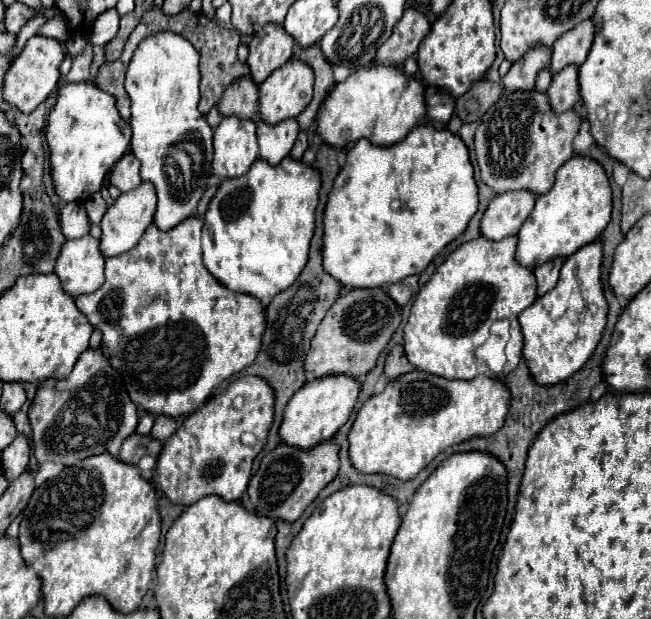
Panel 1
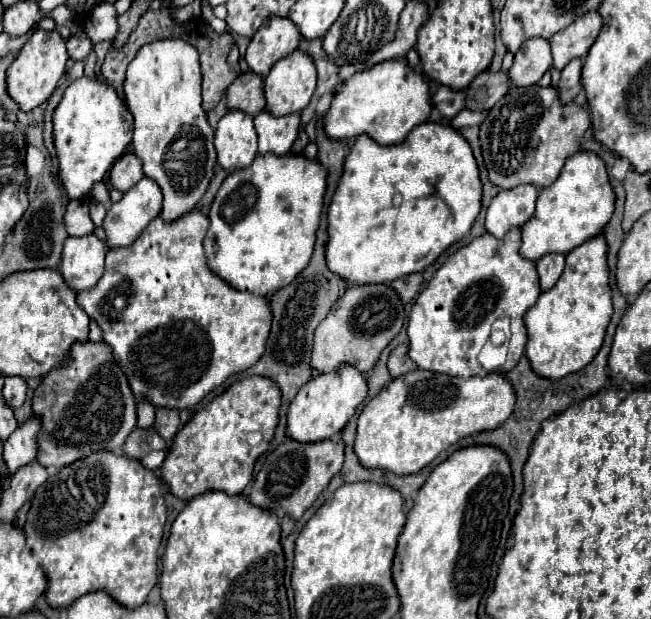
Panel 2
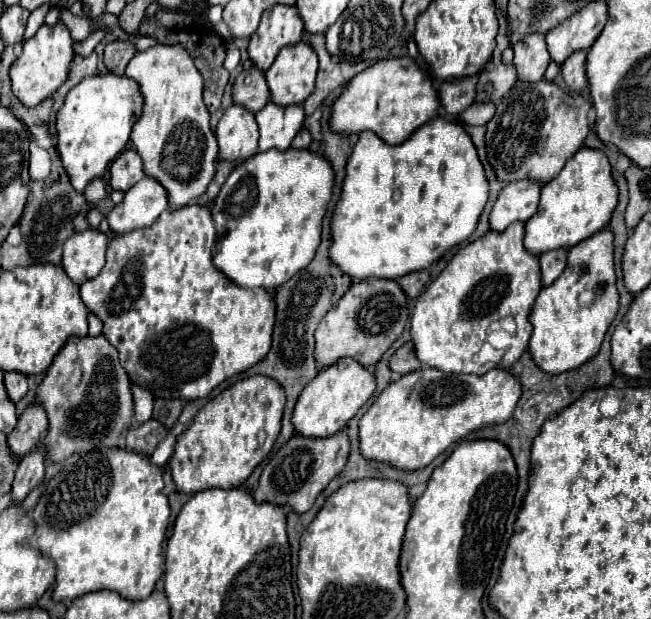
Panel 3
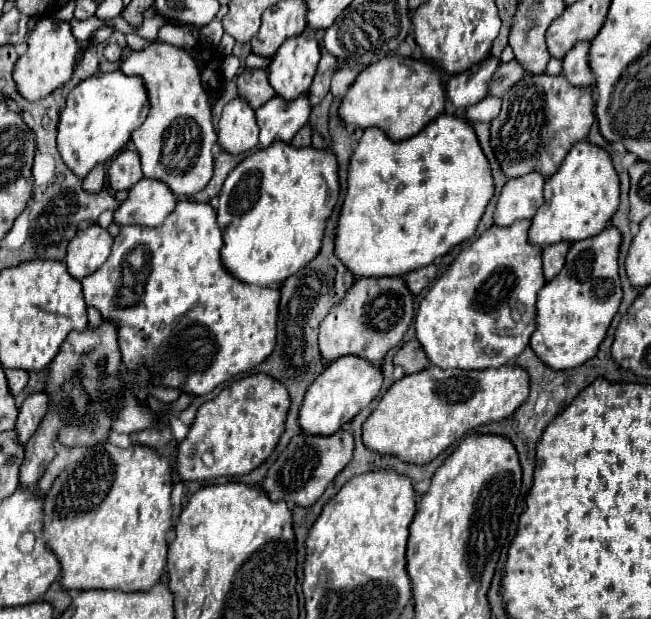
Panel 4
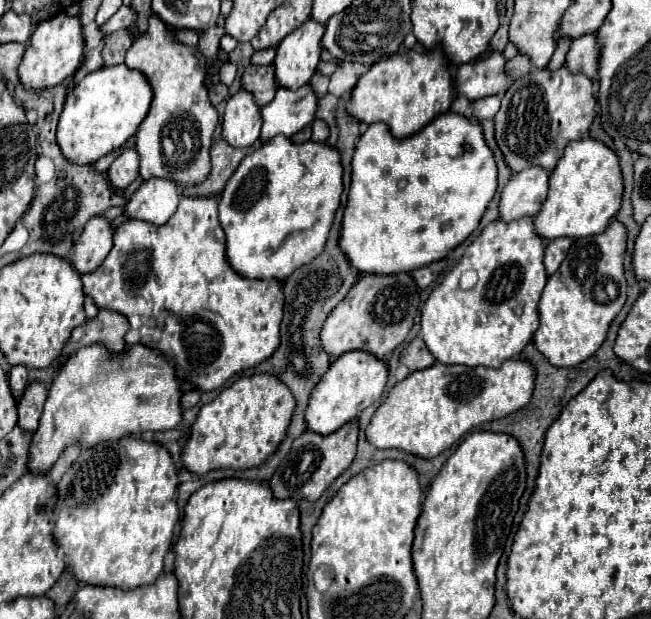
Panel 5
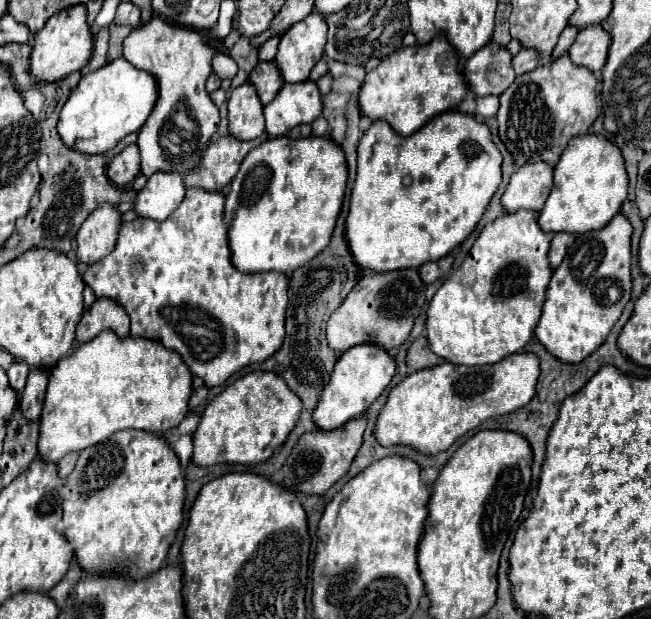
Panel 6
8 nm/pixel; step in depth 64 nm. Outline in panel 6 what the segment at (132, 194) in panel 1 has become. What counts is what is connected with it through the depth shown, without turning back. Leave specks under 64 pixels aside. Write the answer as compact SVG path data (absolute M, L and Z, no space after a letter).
M154 172L146 186L138 192L134 210L138 216L164 220L168 218L184 200L184 184L178 172Z

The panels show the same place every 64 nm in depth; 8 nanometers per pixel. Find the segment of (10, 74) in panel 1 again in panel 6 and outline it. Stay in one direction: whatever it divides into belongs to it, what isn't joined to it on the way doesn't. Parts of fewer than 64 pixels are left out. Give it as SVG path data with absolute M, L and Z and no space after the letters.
M76 4L72 8L64 8L50 16L40 32L36 32L34 48L30 56L30 74L36 80L54 82L60 78L66 78L68 74L82 70L90 64L92 52L94 52L94 34L90 30L90 24L86 20L88 12L84 4Z

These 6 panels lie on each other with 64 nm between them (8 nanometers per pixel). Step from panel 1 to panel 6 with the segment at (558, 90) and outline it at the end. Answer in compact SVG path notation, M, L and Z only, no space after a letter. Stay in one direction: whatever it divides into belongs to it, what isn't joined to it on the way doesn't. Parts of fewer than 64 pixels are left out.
M600 24L588 26L578 32L574 44L570 46L570 58L578 66L590 68L596 76L602 74L610 48L610 36Z

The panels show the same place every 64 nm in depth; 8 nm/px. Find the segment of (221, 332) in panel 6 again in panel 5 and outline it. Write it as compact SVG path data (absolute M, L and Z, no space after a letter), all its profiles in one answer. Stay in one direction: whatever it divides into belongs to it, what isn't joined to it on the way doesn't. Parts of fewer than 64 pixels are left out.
M184 196L178 204L178 210L174 212L174 216L162 224L148 224L142 220L128 220L124 224L120 224L114 232L114 248L110 250L110 254L106 256L106 260L100 264L100 268L86 272L82 276L82 284L84 284L84 294L92 296L98 308L110 308L116 310L120 314L124 314L130 322L130 330L126 334L126 344L144 344L150 348L160 350L168 362L176 368L176 374L186 382L194 382L200 390L216 390L220 388L230 376L234 376L236 372L242 372L246 368L252 368L260 362L264 362L266 358L272 356L272 352L276 352L278 344L280 344L280 320L282 320L282 308L284 308L284 292L282 292L282 282L272 278L272 280L252 280L252 278L244 278L240 276L226 260L226 234L220 226L218 220L218 200L214 196L208 196L208 200L204 200L204 196Z

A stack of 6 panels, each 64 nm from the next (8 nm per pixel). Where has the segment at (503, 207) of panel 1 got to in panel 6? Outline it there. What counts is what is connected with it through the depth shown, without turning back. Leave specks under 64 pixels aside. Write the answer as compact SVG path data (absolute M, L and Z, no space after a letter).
M534 162L534 164L520 166L512 174L512 178L510 178L508 186L506 186L506 192L502 194L502 206L504 206L504 210L506 212L516 212L516 210L524 208L524 210L536 210L536 212L540 212L542 206L544 206L544 202L546 202L546 198L548 198L548 194L550 194L550 190L552 190L552 184L554 184L552 182L552 174L554 174L554 168L548 162Z

